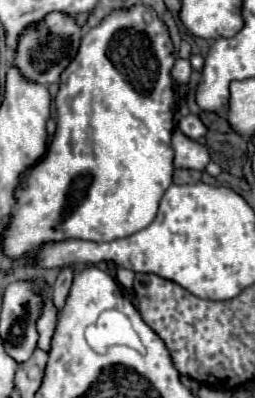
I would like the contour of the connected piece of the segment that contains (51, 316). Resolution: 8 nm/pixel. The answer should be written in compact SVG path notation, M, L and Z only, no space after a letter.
M45 297L45 309L43 309L43 315L37 323L39 349L43 349L43 351L51 349L51 337L53 337L53 331L55 331L55 321L57 321L57 309L51 303L51 299Z

